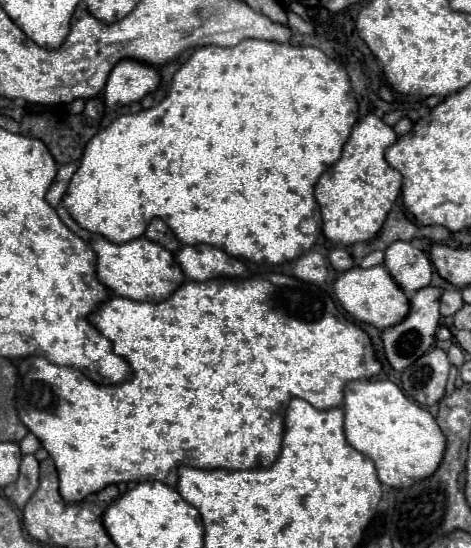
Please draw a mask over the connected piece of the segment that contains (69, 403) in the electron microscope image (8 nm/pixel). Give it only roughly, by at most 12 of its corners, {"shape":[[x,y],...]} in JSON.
{"shape":[[286,274],[114,296],[132,366],[16,362],[16,410],[80,502],[268,468],[298,396],[382,366]]}

